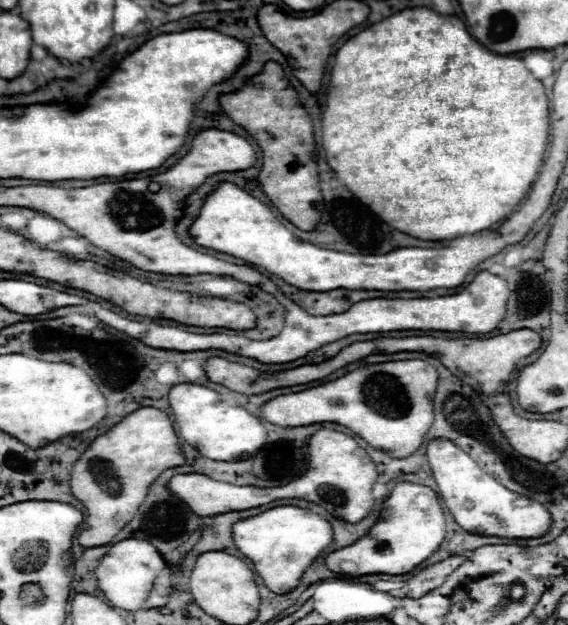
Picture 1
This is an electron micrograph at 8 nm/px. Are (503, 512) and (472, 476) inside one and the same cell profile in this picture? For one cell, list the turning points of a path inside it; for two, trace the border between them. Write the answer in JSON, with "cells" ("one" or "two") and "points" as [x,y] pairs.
{"cells":"one","points":[[488,495]]}

